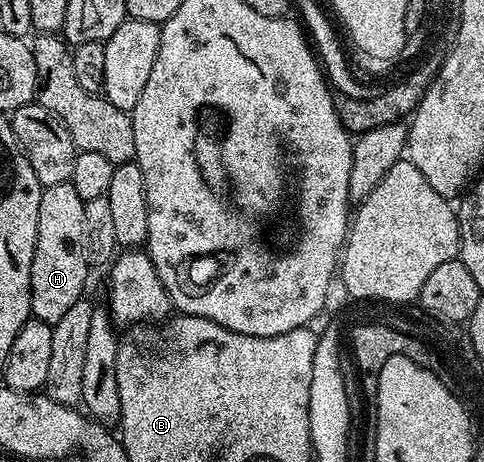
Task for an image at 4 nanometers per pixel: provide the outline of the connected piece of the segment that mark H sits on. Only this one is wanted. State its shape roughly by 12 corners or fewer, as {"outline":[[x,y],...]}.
{"outline":[[43,187],[30,264],[32,317],[85,297],[84,201]]}

